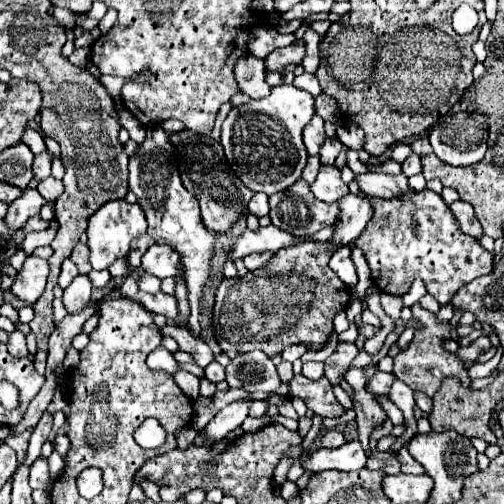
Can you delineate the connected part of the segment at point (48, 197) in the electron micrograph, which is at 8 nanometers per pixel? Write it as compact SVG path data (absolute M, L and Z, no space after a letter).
M49 176L49 178L45 178L45 180L39 182L37 192L45 198L45 202L53 204L57 200L57 196L63 192L63 182L57 180L57 178L53 178L53 176Z

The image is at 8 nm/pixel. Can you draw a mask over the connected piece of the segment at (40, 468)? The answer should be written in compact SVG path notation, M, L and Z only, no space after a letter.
M39 456L33 464L31 464L31 472L29 472L29 486L31 488L41 488L41 490L49 490L53 484L53 478L49 474L49 464L47 458Z

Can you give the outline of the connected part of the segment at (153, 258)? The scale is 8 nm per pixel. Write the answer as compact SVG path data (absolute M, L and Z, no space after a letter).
M153 244L145 256L141 266L157 276L157 278L167 278L167 276L175 276L177 274L177 252L171 246L161 246L161 244Z

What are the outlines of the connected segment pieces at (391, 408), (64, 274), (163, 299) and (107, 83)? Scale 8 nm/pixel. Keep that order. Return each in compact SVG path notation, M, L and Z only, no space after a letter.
M373 394L375 396L375 400L377 400L377 404L385 410L385 414L387 414L387 418L397 426L397 424L401 424L403 422L403 412L389 400L389 396L379 396L379 394Z
M65 258L65 260L63 260L63 266L61 266L59 286L61 286L61 288L67 288L67 286L69 286L69 282L71 282L71 280L73 280L75 276L79 276L79 272L77 272L77 266L75 266L75 262L73 262L71 258Z
M139 292L135 296L135 300L141 302L153 314L163 314L163 316L167 316L171 320L179 318L179 302L177 302L175 296L169 296L169 294L163 294L163 292L157 292L157 294Z
M99 76L99 82L115 98L115 102L119 102L119 96L121 96L121 80L115 78L115 76Z

